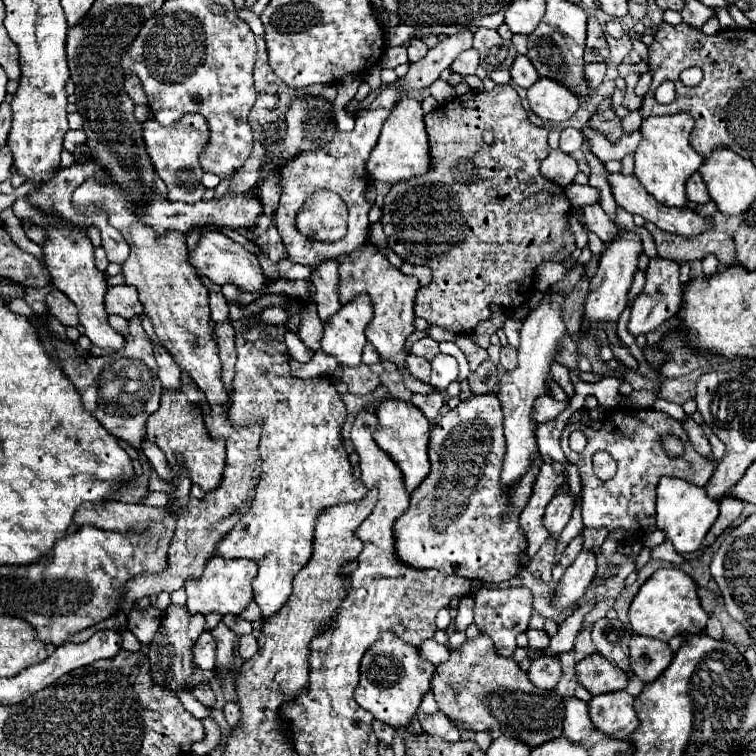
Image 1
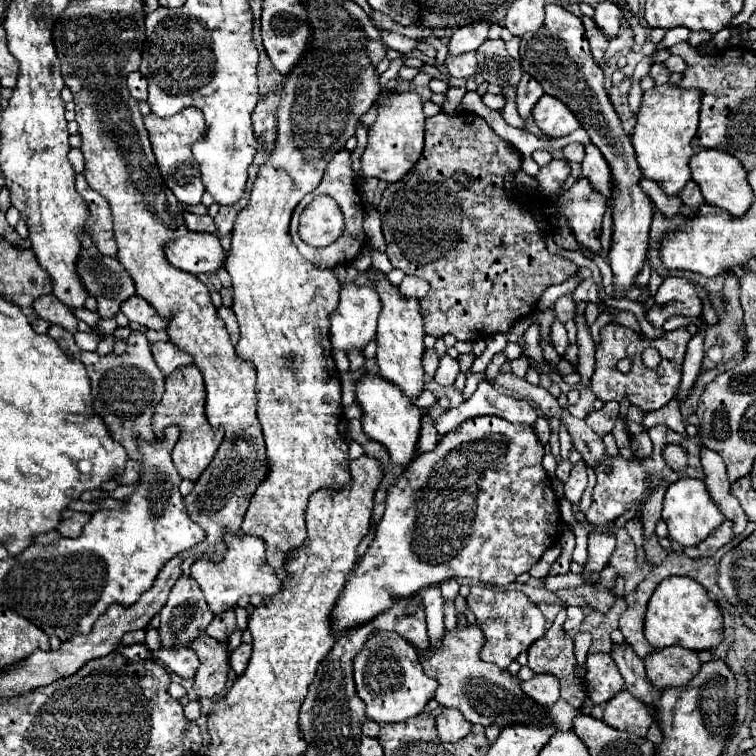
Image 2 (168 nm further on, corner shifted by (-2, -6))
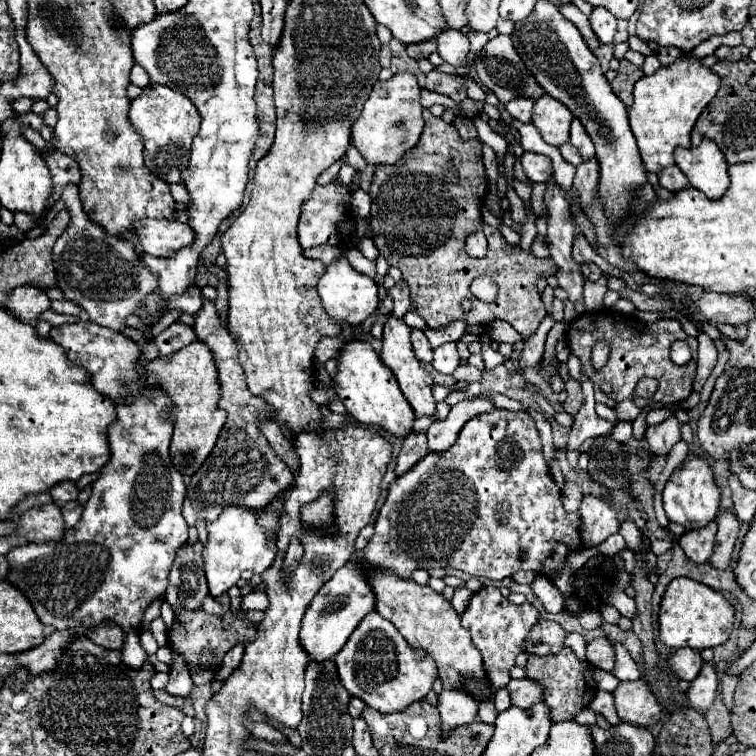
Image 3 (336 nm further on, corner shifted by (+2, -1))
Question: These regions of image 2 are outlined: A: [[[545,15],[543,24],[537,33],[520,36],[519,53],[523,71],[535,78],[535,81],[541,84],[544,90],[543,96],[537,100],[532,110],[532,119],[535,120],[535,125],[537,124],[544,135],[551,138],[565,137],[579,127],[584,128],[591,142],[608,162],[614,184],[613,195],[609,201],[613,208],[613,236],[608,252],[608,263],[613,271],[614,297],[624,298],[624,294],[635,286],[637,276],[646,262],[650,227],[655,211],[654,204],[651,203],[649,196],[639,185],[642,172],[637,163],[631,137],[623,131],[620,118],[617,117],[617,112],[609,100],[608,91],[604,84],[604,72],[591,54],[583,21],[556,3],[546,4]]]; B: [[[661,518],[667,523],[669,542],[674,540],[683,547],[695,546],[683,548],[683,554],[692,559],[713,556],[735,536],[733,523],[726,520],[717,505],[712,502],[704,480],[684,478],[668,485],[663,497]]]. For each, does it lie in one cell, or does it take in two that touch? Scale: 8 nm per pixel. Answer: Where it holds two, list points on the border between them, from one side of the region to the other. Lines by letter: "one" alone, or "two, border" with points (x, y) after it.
A: two, border (544, 93), (549, 93), (556, 97), (574, 115), (580, 126)
B: two, border (725, 520), (710, 534), (695, 546)

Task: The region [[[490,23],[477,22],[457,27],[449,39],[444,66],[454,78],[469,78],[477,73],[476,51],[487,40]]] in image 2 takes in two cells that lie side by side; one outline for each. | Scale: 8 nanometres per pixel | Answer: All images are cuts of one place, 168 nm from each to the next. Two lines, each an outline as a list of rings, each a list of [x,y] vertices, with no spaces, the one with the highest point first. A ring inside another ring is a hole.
[[[477,22],[468,26],[457,27],[449,39],[447,57],[458,57],[464,52],[473,52],[487,40],[490,23]]]
[[[476,51],[464,52],[458,57],[448,57],[444,66],[454,78],[469,78],[477,73]]]

